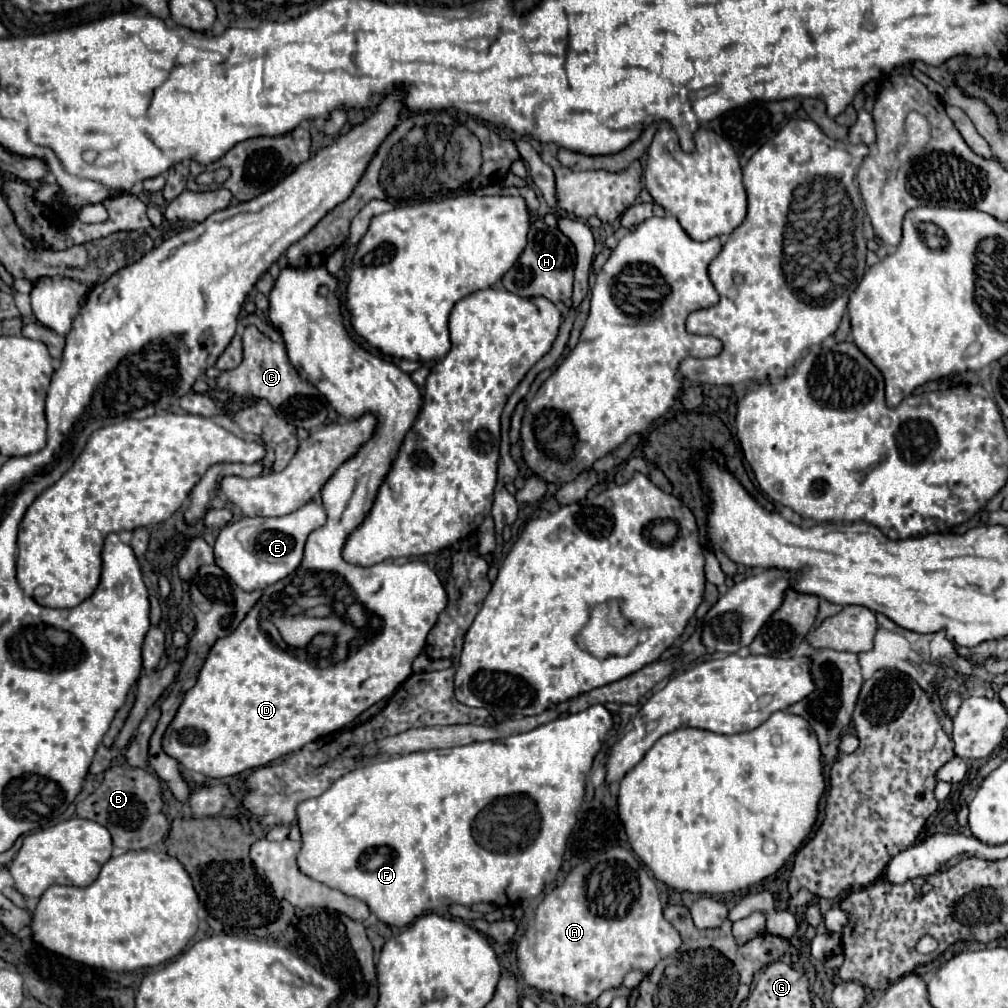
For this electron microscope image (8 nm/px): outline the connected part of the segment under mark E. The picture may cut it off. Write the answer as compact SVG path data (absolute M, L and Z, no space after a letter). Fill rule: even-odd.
M309 501L307 505L303 505L301 509L283 515L283 517L243 517L237 523L229 523L225 525L219 535L217 541L213 545L213 553L215 553L215 563L231 577L231 581L241 587L243 591L255 591L255 589L265 589L271 583L287 577L289 573L293 573L299 563L303 561L303 547L305 547L305 539L307 535L321 527L327 521L325 509L323 505L317 505L315 501ZM241 529L249 529L249 533L253 535L253 529L259 537L251 539L251 541L239 541L239 531Z

